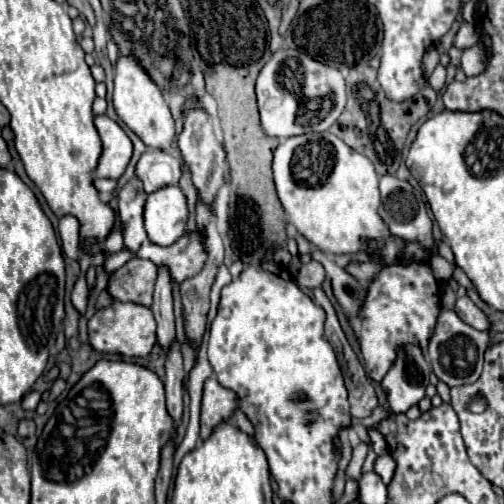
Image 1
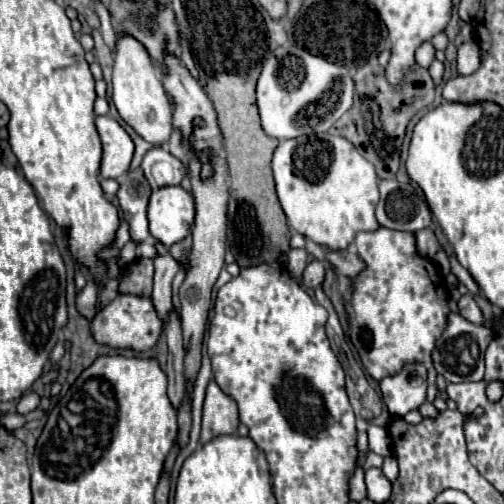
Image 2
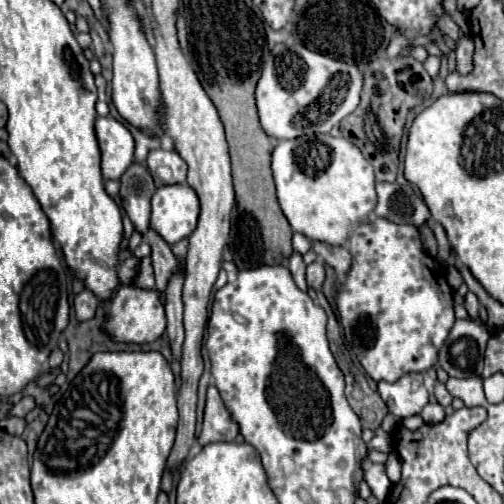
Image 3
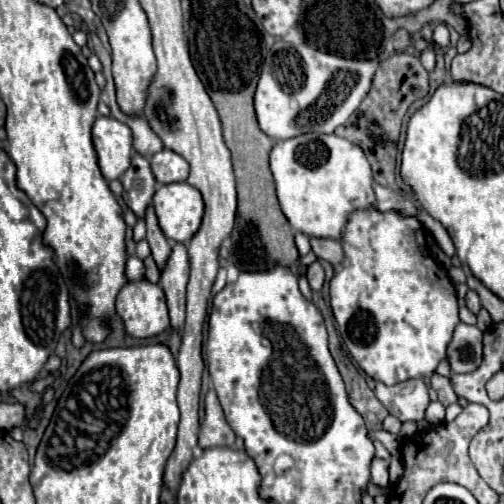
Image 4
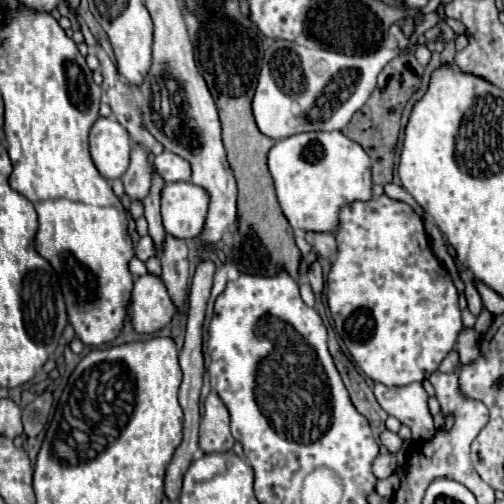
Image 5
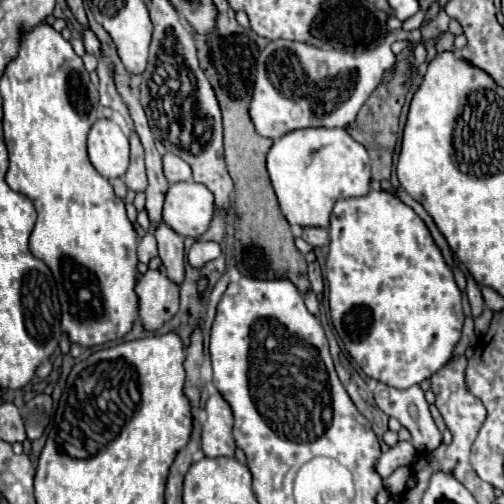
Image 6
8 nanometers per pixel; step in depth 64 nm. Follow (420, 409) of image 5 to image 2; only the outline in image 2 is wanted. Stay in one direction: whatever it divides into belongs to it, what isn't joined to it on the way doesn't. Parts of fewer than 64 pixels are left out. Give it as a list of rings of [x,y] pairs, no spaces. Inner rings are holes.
[[[408,364],[398,376],[380,380],[382,400],[394,418],[418,410],[426,402],[426,366]]]

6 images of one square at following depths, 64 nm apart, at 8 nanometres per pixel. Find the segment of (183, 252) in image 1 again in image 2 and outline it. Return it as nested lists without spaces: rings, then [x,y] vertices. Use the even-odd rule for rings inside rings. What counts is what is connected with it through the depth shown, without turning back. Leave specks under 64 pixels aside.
[[[152,238],[138,244],[138,248],[136,248],[136,258],[154,258],[154,256],[156,256],[156,248],[154,248]]]

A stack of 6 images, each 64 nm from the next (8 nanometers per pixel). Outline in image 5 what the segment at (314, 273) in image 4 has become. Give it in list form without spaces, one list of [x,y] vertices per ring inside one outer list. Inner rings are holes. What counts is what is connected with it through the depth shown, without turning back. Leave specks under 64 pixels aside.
[[[312,262],[312,264],[310,264],[310,268],[308,268],[308,282],[310,282],[310,286],[312,286],[312,290],[314,290],[316,294],[322,292],[322,288],[324,288],[324,278],[322,278],[322,268],[320,268],[318,262]]]

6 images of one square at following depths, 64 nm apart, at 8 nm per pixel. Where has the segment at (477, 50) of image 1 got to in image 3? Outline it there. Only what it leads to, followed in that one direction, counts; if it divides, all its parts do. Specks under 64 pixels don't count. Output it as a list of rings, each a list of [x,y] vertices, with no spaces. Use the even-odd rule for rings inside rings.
[[[462,36],[458,46],[456,46],[456,56],[458,56],[458,72],[466,74],[472,70],[472,52],[474,52],[474,42],[470,36]]]

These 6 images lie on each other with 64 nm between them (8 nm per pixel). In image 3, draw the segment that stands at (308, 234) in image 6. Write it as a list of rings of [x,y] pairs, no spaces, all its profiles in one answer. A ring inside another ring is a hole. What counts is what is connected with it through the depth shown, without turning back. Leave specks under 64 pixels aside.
[[[312,242],[314,252],[322,256],[338,274],[346,274],[350,268],[350,252],[344,246],[332,246],[326,242]]]

